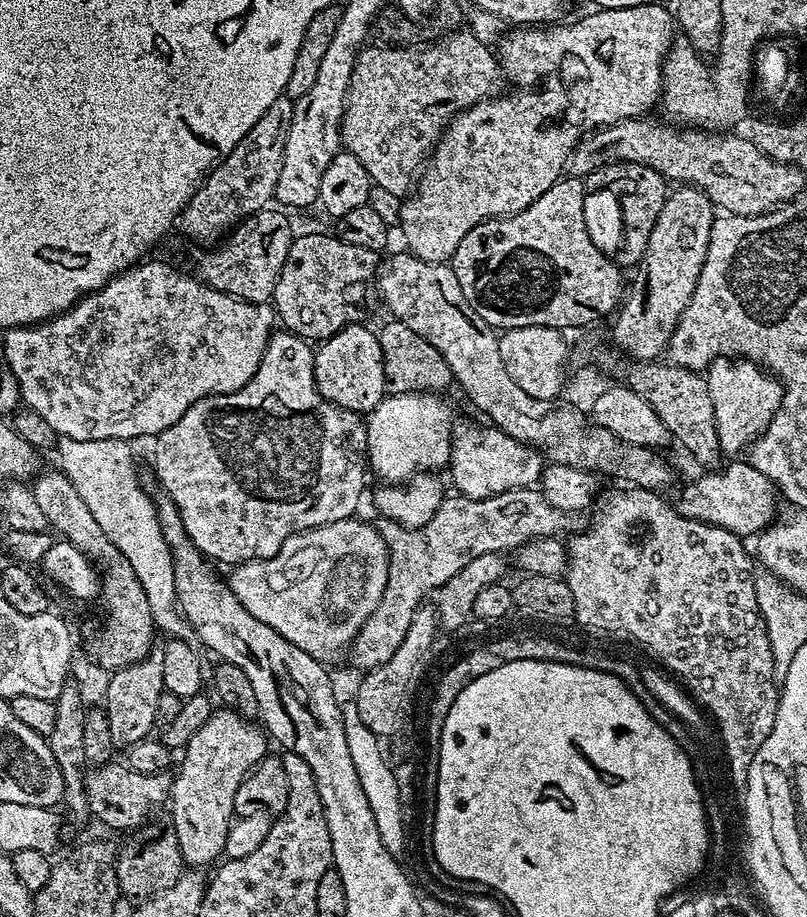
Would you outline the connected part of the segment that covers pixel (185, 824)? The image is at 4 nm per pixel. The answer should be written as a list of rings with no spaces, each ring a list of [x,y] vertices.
[[[213,711],[209,720],[187,737],[180,769],[176,778],[171,779],[174,841],[181,847],[185,865],[193,869],[207,869],[207,864],[215,865],[225,855],[228,831],[234,823],[234,794],[238,794],[238,786],[242,786],[249,772],[266,755],[266,749],[256,744],[254,737],[244,736],[248,724],[249,721],[236,712]]]

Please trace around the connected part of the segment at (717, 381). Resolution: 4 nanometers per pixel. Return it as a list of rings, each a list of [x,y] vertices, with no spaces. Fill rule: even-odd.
[[[721,358],[706,370],[721,453],[747,449],[770,426],[784,397],[784,386],[771,372],[743,358]]]

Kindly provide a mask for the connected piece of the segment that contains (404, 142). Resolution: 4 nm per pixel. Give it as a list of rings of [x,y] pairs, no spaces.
[[[449,31],[444,36],[446,37],[445,40],[440,40],[437,44],[428,44],[425,48],[420,48],[421,46],[375,46],[376,48],[365,46],[360,49],[360,57],[356,60],[350,78],[348,100],[344,104],[344,114],[340,118],[340,143],[354,158],[358,158],[358,162],[362,162],[362,166],[366,166],[366,174],[370,174],[373,185],[379,191],[381,188],[382,191],[389,192],[392,196],[407,197],[415,189],[422,175],[422,169],[425,167],[426,161],[431,157],[433,148],[436,147],[436,141],[440,139],[440,135],[453,118],[460,112],[465,112],[466,109],[474,107],[481,100],[495,97],[505,87],[503,84],[506,84],[506,77],[504,69],[500,67],[497,53],[493,49],[491,52],[478,37],[471,36],[466,31]]]

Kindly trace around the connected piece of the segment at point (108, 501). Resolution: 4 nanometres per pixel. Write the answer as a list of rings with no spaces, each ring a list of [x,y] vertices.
[[[66,440],[58,445],[59,467],[82,494],[94,522],[102,526],[102,534],[130,562],[153,613],[164,616],[177,607],[176,579],[172,569],[172,552],[156,517],[153,497],[136,484],[136,464],[132,461],[133,445],[126,440]]]

